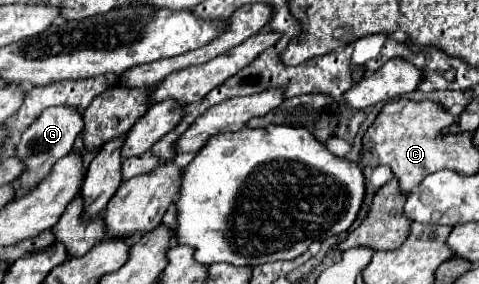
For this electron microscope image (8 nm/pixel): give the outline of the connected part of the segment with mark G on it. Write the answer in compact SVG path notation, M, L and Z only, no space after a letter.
M50 107L46 109L24 133L22 139L18 143L16 149L16 157L24 163L24 171L20 175L20 187L22 189L34 189L40 181L44 181L50 173L52 167L56 165L58 159L62 159L64 155L68 155L72 151L74 139L80 135L84 123L82 123L82 115L80 111L72 109L72 107Z

